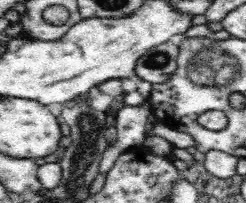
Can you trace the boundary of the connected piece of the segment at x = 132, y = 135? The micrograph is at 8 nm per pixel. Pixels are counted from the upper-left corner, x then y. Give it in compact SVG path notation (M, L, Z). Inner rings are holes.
M145 101L141 106L123 106L115 114L114 127L117 129L117 139L113 146L106 148L98 165L98 173L106 175L112 169L116 158L131 147L142 144L144 133L150 125L146 122L152 114L150 104Z

